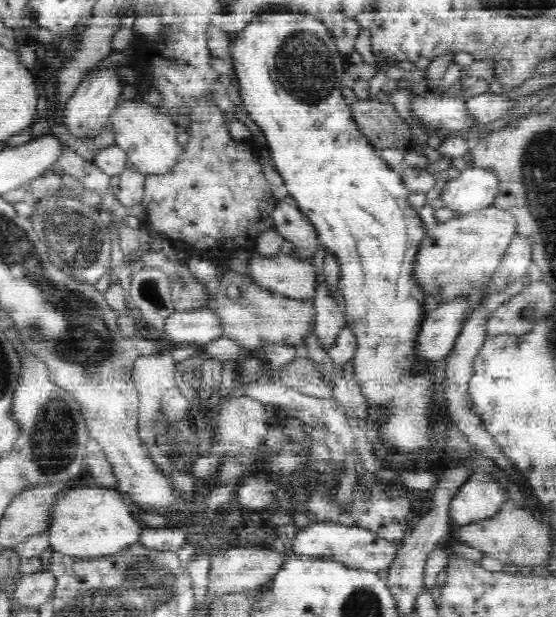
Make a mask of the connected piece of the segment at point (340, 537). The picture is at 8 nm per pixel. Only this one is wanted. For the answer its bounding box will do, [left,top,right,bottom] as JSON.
[289,523,401,572]

